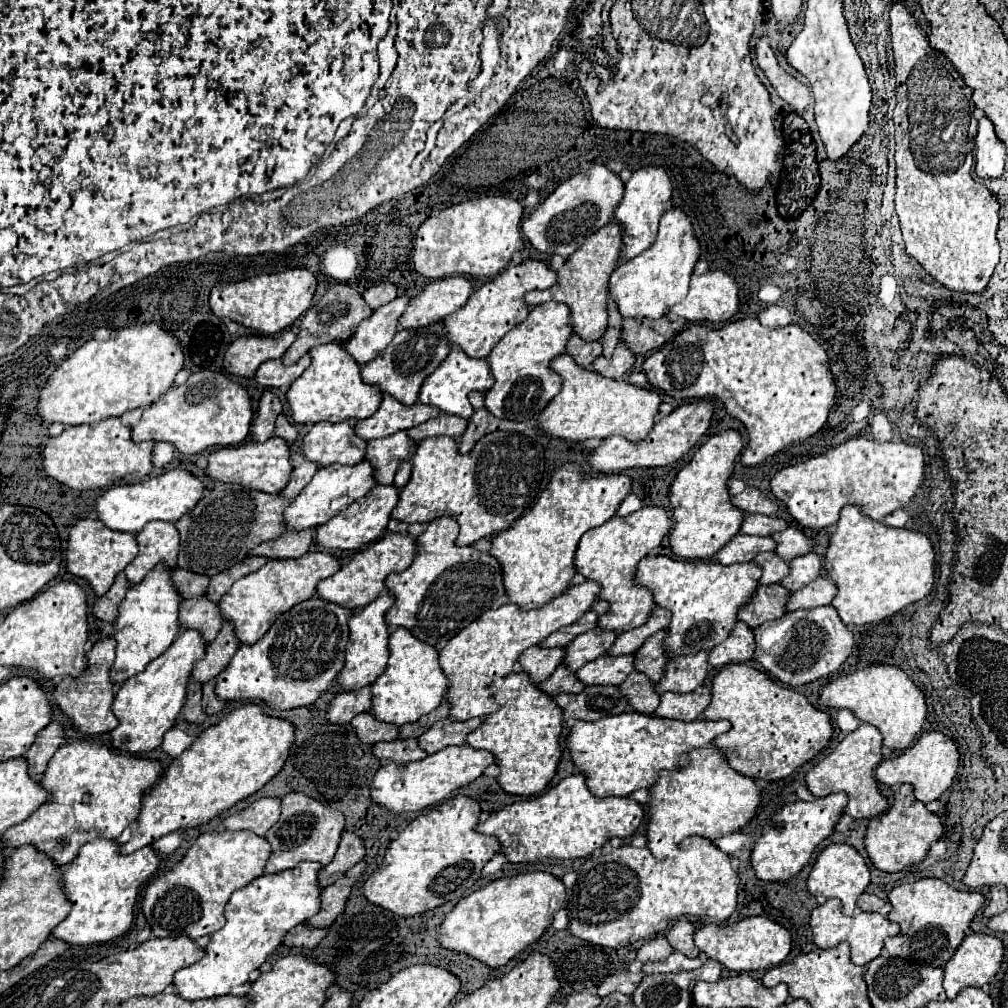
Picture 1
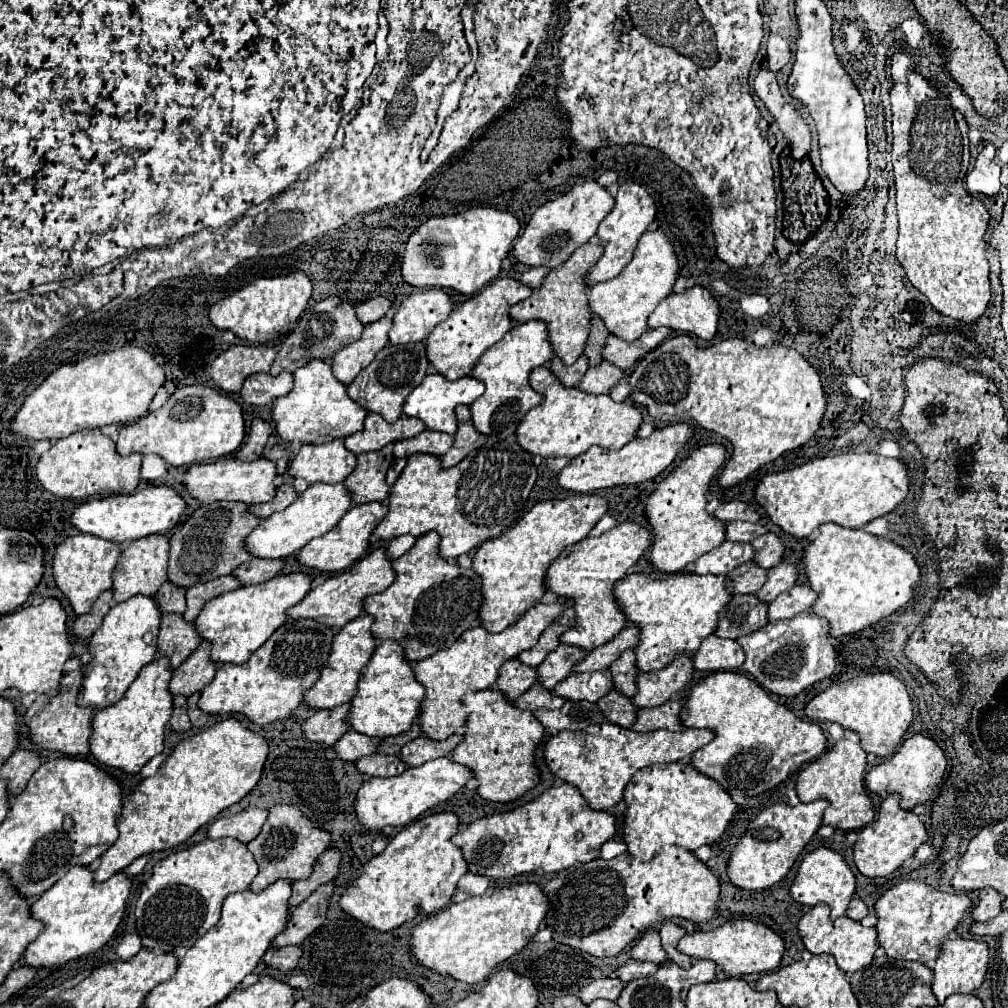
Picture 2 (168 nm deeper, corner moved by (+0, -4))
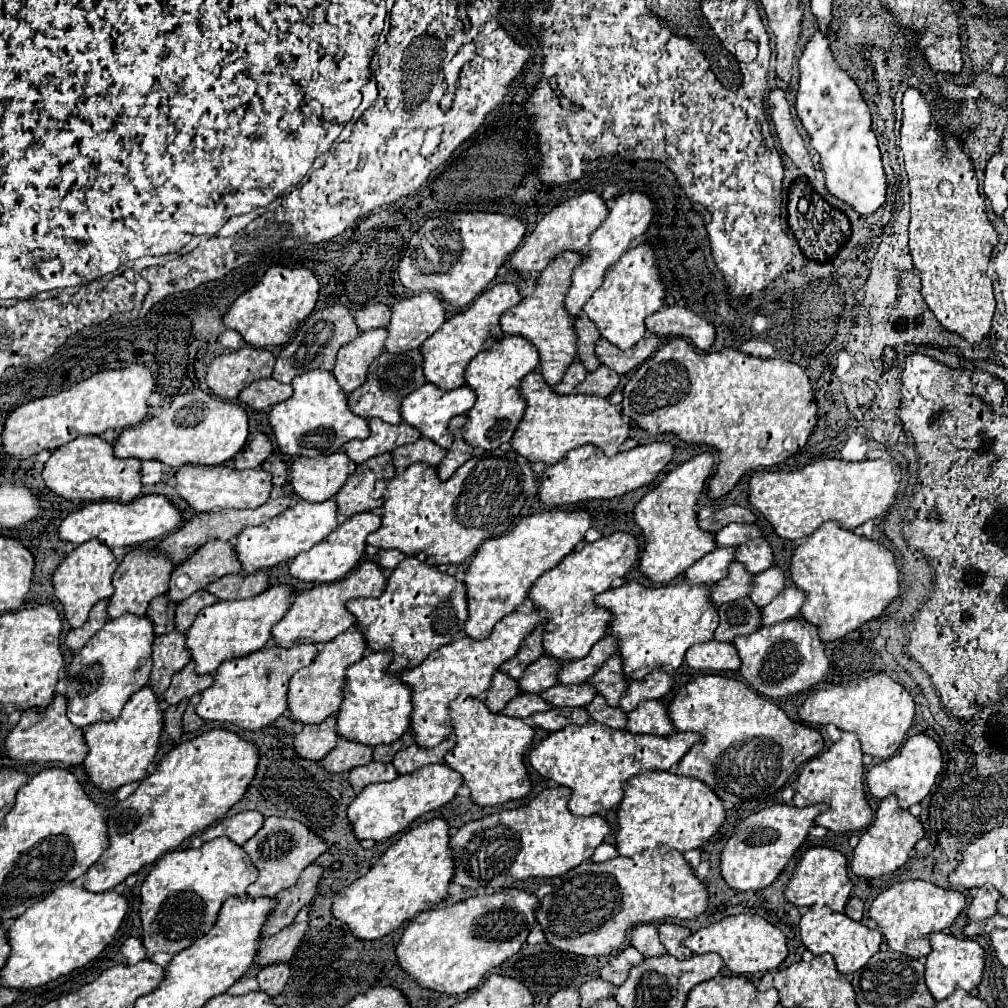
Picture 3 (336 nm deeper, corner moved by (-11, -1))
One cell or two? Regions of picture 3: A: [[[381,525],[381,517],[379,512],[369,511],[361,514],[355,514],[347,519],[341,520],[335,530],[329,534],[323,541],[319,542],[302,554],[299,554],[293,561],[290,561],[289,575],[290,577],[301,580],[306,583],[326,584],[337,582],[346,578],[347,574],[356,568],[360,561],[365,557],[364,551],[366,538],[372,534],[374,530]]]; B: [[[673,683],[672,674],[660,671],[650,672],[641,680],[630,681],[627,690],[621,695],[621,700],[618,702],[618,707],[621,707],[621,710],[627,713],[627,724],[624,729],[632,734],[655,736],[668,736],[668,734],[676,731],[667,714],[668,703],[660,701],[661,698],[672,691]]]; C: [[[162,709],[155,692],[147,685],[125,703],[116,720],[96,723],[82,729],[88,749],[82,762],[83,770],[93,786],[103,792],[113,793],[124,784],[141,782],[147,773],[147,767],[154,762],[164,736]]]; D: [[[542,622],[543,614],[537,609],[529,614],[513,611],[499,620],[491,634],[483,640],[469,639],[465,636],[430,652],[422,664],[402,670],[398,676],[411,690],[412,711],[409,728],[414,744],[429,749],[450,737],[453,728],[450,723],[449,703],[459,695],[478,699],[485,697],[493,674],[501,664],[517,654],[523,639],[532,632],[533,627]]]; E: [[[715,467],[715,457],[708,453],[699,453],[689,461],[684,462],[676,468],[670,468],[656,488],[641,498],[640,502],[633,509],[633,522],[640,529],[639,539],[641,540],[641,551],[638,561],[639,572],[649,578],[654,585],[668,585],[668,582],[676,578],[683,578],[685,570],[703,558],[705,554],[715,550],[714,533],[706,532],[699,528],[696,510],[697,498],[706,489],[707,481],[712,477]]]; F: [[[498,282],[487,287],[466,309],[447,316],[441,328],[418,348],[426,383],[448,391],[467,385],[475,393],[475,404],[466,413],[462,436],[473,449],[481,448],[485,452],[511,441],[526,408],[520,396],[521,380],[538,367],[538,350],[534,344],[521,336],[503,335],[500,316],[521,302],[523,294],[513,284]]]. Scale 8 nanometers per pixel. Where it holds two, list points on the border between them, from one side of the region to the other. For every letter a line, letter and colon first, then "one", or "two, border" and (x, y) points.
A: one
B: two, border (659, 700), (648, 699), (640, 702), (627, 713)
C: one
D: one
E: one
F: two, border (504, 336), (487, 349), (479, 351), (468, 362), (463, 372), (464, 384)

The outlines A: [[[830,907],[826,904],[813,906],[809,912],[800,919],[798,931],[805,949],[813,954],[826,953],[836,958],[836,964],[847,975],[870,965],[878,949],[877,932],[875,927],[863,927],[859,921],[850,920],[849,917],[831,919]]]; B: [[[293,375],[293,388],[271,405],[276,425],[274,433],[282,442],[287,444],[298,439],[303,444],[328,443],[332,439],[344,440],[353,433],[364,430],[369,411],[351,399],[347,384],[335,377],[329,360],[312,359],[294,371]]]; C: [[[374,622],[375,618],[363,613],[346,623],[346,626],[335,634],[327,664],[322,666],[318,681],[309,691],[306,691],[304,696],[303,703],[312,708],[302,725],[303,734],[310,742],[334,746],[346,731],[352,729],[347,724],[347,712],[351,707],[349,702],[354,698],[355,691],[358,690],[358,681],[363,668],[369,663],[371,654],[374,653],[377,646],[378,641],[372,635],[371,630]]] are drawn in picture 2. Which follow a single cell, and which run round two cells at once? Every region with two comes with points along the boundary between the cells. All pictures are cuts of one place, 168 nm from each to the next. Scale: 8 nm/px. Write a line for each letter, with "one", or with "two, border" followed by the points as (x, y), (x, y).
A: one
B: one
C: two, border (348, 703), (338, 704), (332, 708), (312, 710)

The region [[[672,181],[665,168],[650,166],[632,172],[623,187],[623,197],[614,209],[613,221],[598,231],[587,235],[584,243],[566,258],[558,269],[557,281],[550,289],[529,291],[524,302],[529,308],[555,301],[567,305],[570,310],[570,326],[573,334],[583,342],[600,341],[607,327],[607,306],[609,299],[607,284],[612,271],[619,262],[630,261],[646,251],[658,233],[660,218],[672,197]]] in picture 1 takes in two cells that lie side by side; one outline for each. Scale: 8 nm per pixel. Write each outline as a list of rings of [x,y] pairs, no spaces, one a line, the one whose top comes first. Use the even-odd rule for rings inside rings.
[[[650,166],[642,167],[632,172],[632,176],[623,187],[623,197],[614,209],[613,220],[623,227],[622,247],[619,252],[619,262],[630,261],[646,251],[654,242],[658,233],[660,218],[672,197],[672,181],[665,168]]]
[[[613,220],[592,235],[587,235],[584,243],[569,255],[562,267],[558,269],[554,286],[550,289],[526,293],[524,296],[526,305],[531,309],[547,301],[563,303],[570,310],[570,326],[573,334],[578,335],[583,342],[602,340],[607,327],[606,302],[609,299],[607,284],[612,271],[619,264],[622,231],[623,227]]]

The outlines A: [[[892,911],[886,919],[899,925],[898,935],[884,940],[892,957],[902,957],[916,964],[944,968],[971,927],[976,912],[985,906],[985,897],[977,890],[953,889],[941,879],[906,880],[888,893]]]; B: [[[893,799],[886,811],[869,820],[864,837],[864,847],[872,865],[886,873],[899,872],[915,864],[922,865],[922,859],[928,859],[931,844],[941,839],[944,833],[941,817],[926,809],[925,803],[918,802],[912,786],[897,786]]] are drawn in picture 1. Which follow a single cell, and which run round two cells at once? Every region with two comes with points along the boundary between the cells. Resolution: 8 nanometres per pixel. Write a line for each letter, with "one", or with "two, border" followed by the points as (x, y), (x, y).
A: one
B: one

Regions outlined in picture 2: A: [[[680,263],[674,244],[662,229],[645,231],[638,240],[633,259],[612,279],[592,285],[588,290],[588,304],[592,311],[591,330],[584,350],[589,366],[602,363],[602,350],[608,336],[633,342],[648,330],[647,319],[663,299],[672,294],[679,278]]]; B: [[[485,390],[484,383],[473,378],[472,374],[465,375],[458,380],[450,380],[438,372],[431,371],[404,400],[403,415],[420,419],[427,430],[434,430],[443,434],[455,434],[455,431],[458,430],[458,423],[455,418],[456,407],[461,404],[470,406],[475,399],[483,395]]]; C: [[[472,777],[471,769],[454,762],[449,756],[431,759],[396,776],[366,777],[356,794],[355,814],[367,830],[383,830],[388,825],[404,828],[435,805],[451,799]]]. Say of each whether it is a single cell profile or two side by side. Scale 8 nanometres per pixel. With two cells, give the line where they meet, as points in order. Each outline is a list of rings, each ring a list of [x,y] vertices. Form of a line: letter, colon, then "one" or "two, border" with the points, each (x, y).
A: two, border (593, 314), (597, 314), (602, 319), (606, 329), (611, 333)
B: one
C: one

